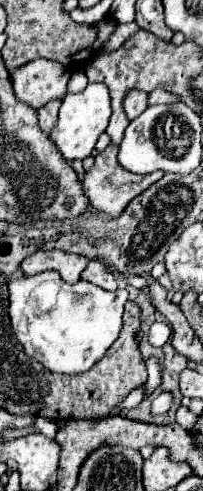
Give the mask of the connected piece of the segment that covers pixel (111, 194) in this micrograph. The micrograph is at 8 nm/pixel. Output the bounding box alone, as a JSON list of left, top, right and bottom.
[82,144,164,218]

